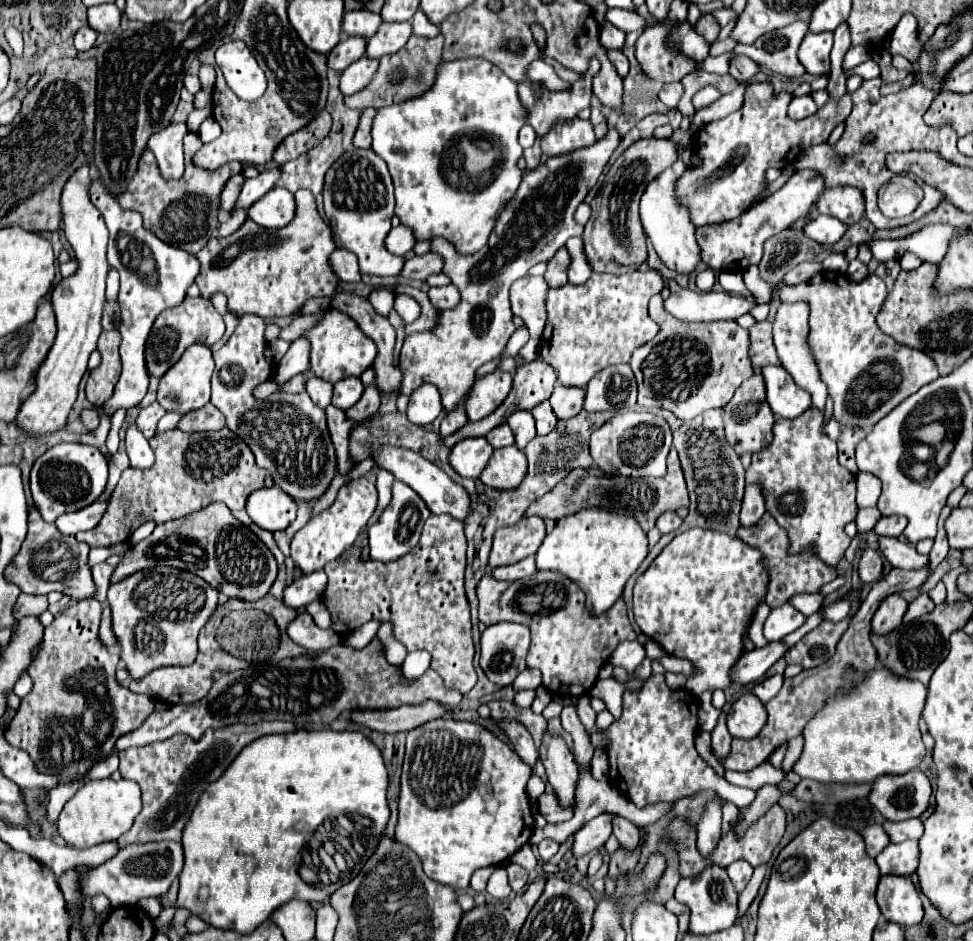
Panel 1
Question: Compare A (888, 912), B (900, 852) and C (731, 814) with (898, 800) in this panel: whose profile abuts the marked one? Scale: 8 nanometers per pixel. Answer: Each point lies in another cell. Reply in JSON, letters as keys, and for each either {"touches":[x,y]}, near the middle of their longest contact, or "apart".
{"A":"apart","B":"apart","C":"apart"}

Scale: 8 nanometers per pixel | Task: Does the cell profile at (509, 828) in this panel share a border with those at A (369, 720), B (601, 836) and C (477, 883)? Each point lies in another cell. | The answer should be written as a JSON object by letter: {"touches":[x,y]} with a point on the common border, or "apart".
{"A":{"touches":[427,721]},"B":"apart","C":{"touches":[477,869]}}

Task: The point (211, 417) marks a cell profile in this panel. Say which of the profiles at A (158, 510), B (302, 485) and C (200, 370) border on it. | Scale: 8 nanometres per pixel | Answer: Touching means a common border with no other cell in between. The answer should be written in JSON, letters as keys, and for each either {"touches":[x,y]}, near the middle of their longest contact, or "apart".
{"A":{"touches":[200,431]},"B":{"touches":[220,412]},"C":{"touches":[195,409]}}

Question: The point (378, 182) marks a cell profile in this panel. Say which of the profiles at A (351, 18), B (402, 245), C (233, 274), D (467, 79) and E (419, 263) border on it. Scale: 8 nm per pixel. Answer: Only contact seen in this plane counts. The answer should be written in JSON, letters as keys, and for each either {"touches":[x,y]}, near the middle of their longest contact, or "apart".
{"A":"apart","B":{"touches":[386,246]},"C":{"touches":[332,236]},"D":{"touches":[390,176]},"E":{"touches":[401,269]}}

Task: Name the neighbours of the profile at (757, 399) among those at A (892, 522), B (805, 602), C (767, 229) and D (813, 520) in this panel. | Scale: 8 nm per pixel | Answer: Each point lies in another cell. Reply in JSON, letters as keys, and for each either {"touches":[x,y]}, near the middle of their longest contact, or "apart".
{"A":"apart","B":"apart","C":"apart","D":{"touches":[771,439]}}

